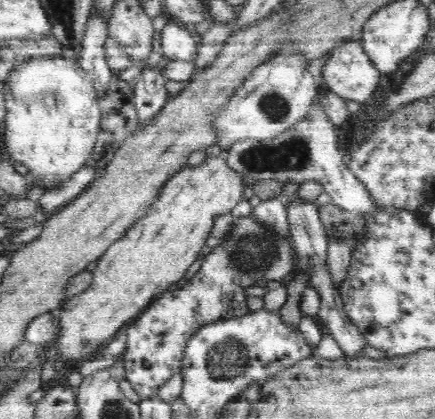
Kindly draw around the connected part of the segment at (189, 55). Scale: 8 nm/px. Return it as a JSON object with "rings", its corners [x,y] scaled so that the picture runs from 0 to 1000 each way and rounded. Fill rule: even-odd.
{"rings":[[[386,50],[361,91],[368,95],[370,117],[386,143],[448,146],[457,107],[432,69]]]}

